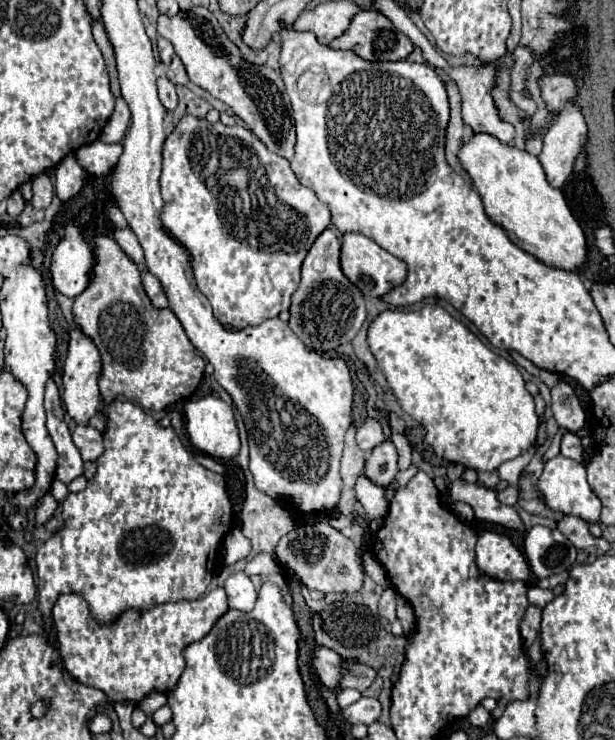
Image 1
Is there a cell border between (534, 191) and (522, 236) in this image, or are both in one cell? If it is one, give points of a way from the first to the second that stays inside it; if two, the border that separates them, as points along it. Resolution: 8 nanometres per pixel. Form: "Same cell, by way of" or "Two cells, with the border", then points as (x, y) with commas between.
Same cell, by way of (533, 214)

